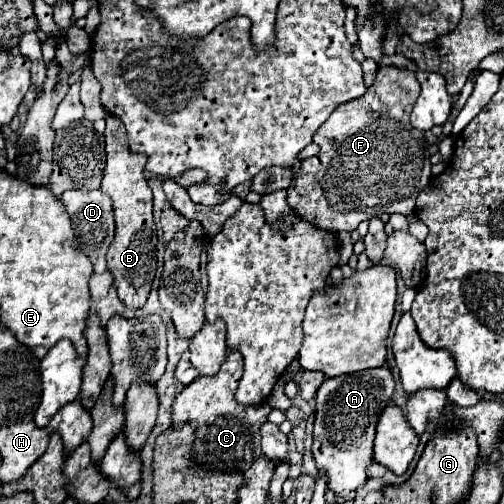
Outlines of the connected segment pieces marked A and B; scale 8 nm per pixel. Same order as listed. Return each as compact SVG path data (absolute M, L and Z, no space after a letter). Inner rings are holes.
M377 367L353 375L339 375L325 379L315 395L315 429L313 429L313 457L321 475L329 477L329 489L347 497L367 481L367 465L373 461L375 427L383 407L391 403L395 389L389 367Z
M109 115L107 117L107 129L105 129L105 143L107 143L107 167L101 181L101 191L109 193L113 199L115 209L115 239L107 253L109 271L115 277L115 287L119 293L119 299L129 309L139 309L145 305L151 281L157 271L157 229L153 223L153 193L147 185L147 179L143 175L147 157L145 153L133 153L127 145L127 131L121 119Z

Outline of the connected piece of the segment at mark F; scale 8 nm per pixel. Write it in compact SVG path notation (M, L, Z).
M395 65L379 67L375 83L359 99L339 105L329 119L313 135L313 143L321 147L315 157L309 157L297 169L289 189L287 201L291 209L305 221L325 229L325 231L353 231L361 221L379 217L383 213L411 215L415 209L415 199L425 189L431 177L431 161L427 151L427 141L421 131L411 127L409 115L417 101L419 83L411 71L399 69Z

